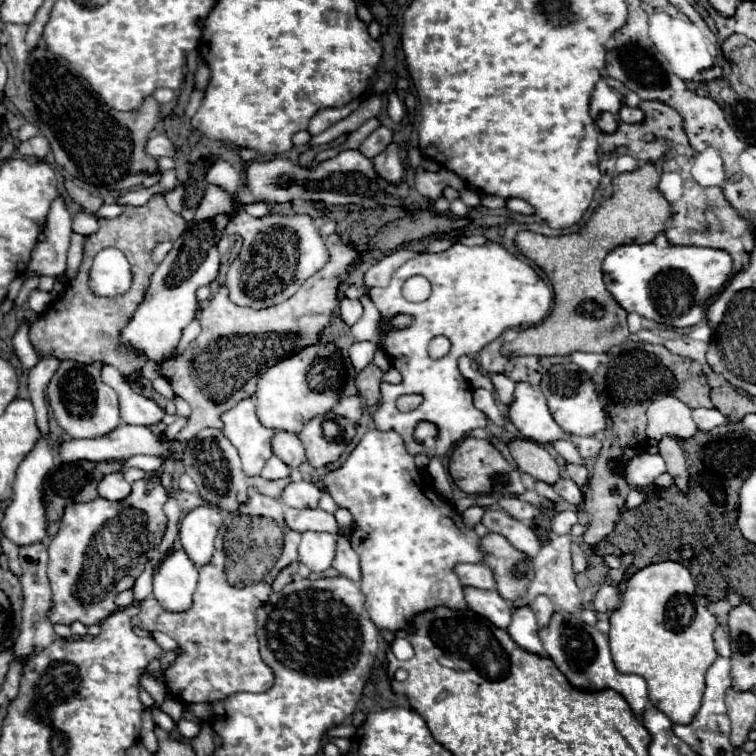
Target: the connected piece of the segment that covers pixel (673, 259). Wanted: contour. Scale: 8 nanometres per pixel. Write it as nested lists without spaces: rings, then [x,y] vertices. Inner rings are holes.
[[[631,243],[615,247],[603,261],[603,279],[609,293],[625,311],[635,311],[647,319],[653,319],[665,327],[689,327],[697,325],[705,317],[707,303],[723,289],[733,269],[733,259],[723,249],[711,247],[677,247],[667,245],[665,249],[655,247],[655,243]]]

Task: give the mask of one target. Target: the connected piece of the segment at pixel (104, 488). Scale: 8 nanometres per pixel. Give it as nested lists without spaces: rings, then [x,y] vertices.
[[[109,473],[99,481],[99,497],[109,499],[109,501],[119,501],[125,499],[131,491],[131,485],[123,479],[123,473]]]

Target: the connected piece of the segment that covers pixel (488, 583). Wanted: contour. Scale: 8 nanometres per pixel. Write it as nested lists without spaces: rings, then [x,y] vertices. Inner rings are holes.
[[[459,563],[455,567],[455,573],[463,585],[471,585],[477,589],[487,589],[487,591],[495,589],[493,573],[483,563]]]

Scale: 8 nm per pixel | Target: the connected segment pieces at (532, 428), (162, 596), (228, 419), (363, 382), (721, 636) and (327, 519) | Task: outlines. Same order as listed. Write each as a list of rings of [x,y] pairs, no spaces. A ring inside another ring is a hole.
[[[519,381],[515,387],[513,403],[509,405],[509,421],[523,437],[539,443],[567,437],[567,433],[553,421],[541,389],[533,389],[533,385],[525,381]]]
[[[183,549],[171,551],[155,569],[153,597],[167,611],[187,611],[197,587],[197,567]]]
[[[243,399],[229,411],[221,415],[223,435],[237,447],[243,471],[247,475],[259,475],[271,453],[271,439],[275,435],[273,429],[261,425],[255,415],[255,399]]]
[[[373,363],[369,367],[365,367],[365,371],[359,373],[355,385],[357,385],[357,391],[359,391],[361,399],[367,405],[377,405],[379,403],[379,399],[381,399],[381,393],[379,393],[381,377],[383,377],[383,371],[379,367],[375,367]]]
[[[719,625],[717,631],[713,633],[713,639],[715,639],[715,649],[717,649],[717,653],[719,653],[721,657],[729,659],[729,657],[731,657],[731,649],[729,649],[731,639],[729,639],[729,633]]]
[[[287,509],[285,523],[299,533],[303,533],[303,531],[339,533],[339,523],[337,523],[335,515],[327,513],[323,509]]]

